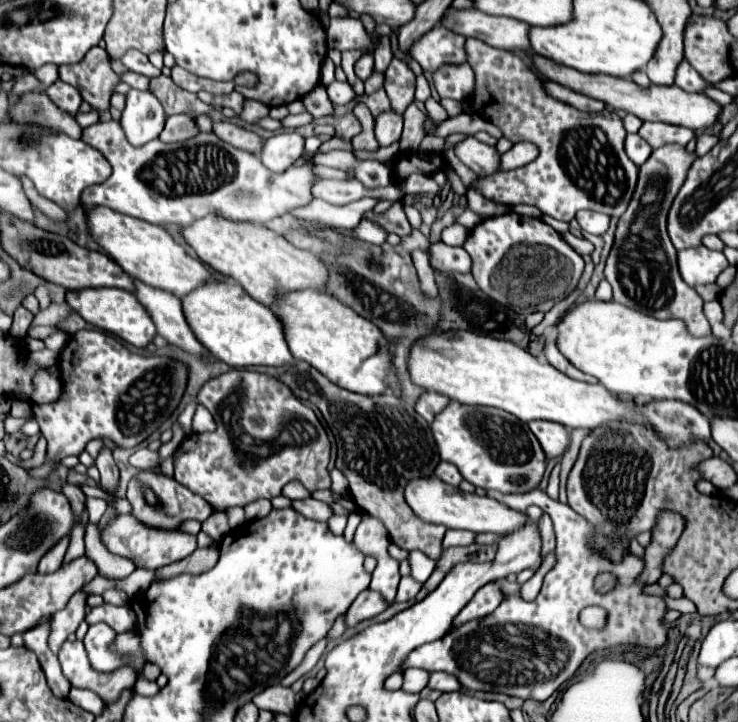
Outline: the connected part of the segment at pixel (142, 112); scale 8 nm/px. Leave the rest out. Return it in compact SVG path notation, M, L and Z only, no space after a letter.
M132 89L126 95L126 109L122 111L122 129L134 147L140 147L160 135L166 116L160 101L150 91Z

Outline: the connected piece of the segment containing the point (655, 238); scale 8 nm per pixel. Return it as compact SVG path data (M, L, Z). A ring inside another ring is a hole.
M668 143L654 149L648 161L638 167L638 185L626 213L618 221L614 247L606 259L604 275L614 289L616 303L656 319L680 319L686 323L692 337L708 337L712 335L712 329L702 313L702 299L682 281L676 265L676 249L666 233L668 209L694 161L696 153L688 153L684 145Z

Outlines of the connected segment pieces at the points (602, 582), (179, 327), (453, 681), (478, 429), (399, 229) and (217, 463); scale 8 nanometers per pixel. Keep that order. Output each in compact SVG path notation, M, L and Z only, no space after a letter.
M598 573L596 575L596 591L598 593L608 593L616 587L618 577L614 573Z
M134 279L134 295L142 303L142 307L148 311L150 319L156 325L158 335L162 335L166 341L190 353L202 355L206 351L194 337L192 329L188 327L184 313L182 313L182 303L176 295L164 289L150 287L138 279Z
M430 673L430 683L428 683L430 689L438 689L438 691L460 691L462 685L456 677L448 675L448 673Z
M450 401L430 423L440 459L446 463L452 463L458 467L462 477L470 481L476 487L482 489L496 489L500 493L526 493L538 487L542 481L544 469L546 469L546 455L534 437L534 433L528 429L526 423L512 417L510 413L494 407L480 407L480 405L460 405L456 401Z
M394 205L394 207L388 209L386 213L366 211L366 213L364 213L364 219L380 225L386 233L396 233L396 235L400 235L400 237L412 233L412 227L410 227L404 211L402 211L402 205Z
M230 369L210 379L200 391L210 391L210 413L218 425L214 433L190 433L174 453L176 471L174 479L190 491L204 497L214 509L224 511L228 507L244 507L256 499L272 499L282 493L282 487L294 479L300 479L308 491L330 489L332 479L328 471L330 441L316 417L316 413L292 395L292 391L278 379L248 371Z

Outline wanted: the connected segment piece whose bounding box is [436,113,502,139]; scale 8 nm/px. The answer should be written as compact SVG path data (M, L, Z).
M460 113L458 117L448 119L448 121L444 121L442 125L436 127L436 135L438 135L438 137L448 137L448 135L452 135L452 133L474 135L474 133L478 133L478 131L486 131L486 133L490 133L490 135L496 137L496 139L502 137L502 131L500 131L496 125L484 121L484 119L478 117L476 113Z

